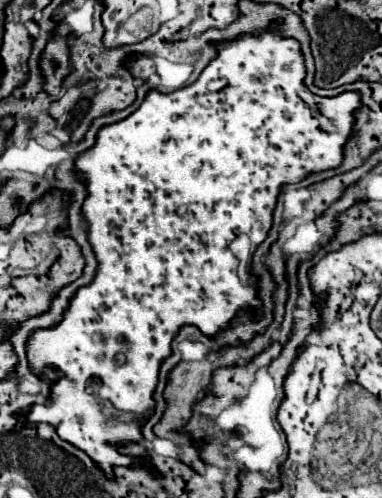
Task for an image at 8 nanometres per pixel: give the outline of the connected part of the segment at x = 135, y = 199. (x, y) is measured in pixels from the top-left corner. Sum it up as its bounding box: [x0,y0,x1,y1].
[16,30,362,478]

